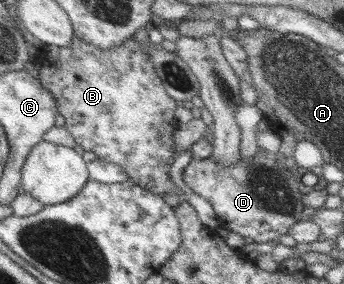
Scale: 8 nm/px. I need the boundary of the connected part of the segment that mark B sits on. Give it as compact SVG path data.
M73 36L68 47L46 46L48 55L38 79L56 101L57 113L65 119L65 128L74 141L85 151L92 151L100 159L119 165L130 177L130 181L158 195L178 195L182 191L169 178L175 147L173 131L177 128L174 119L176 101L166 94L162 80L156 75L149 52L141 50L135 38L126 43L100 51L97 47Z

